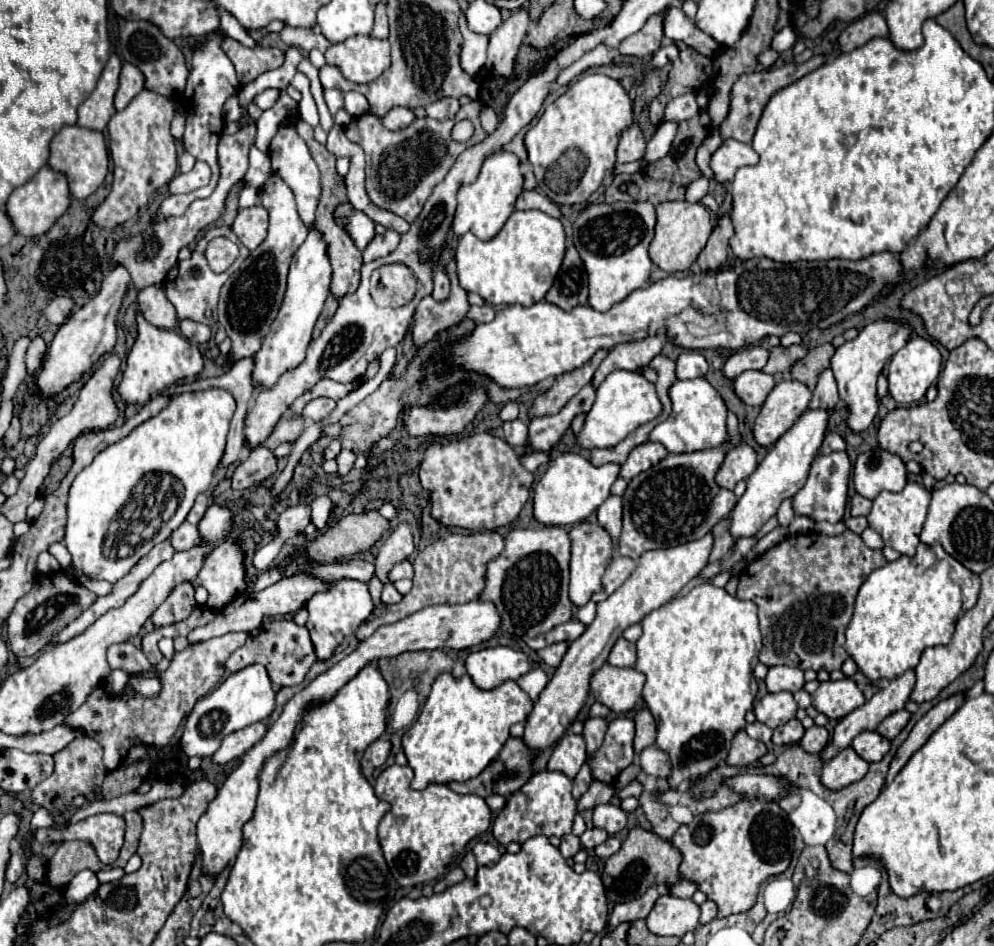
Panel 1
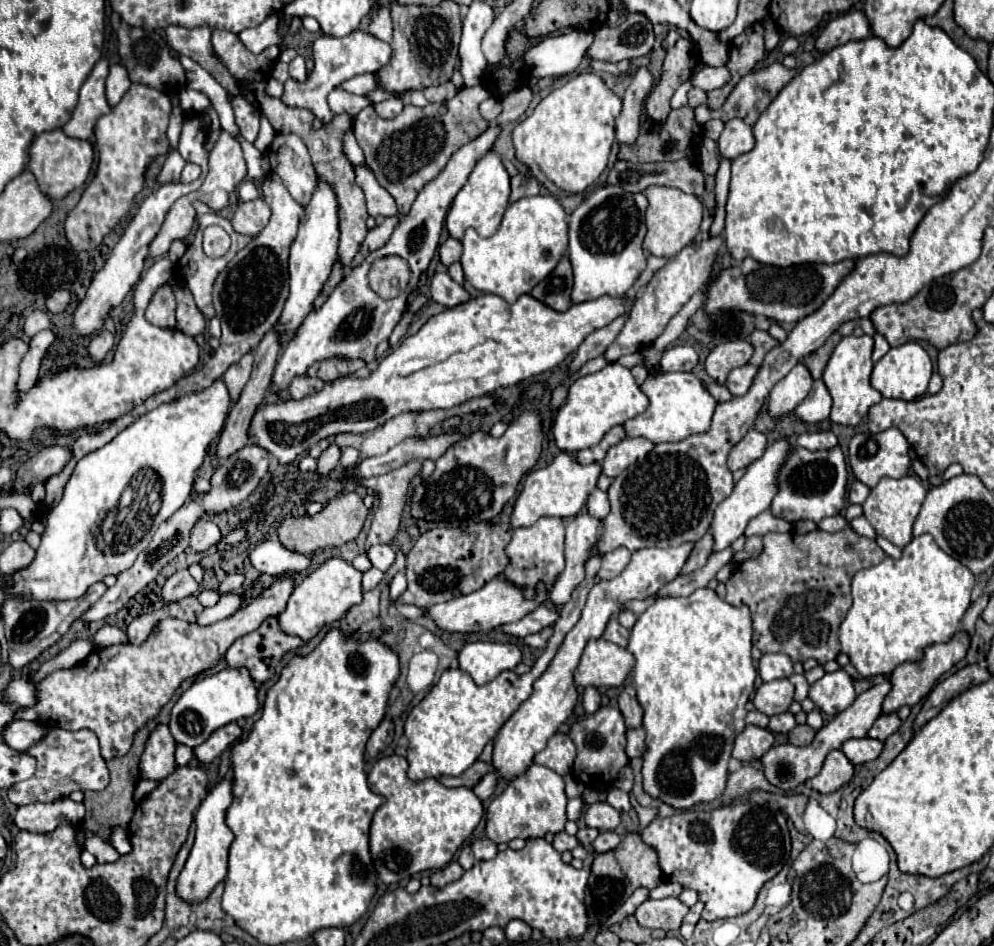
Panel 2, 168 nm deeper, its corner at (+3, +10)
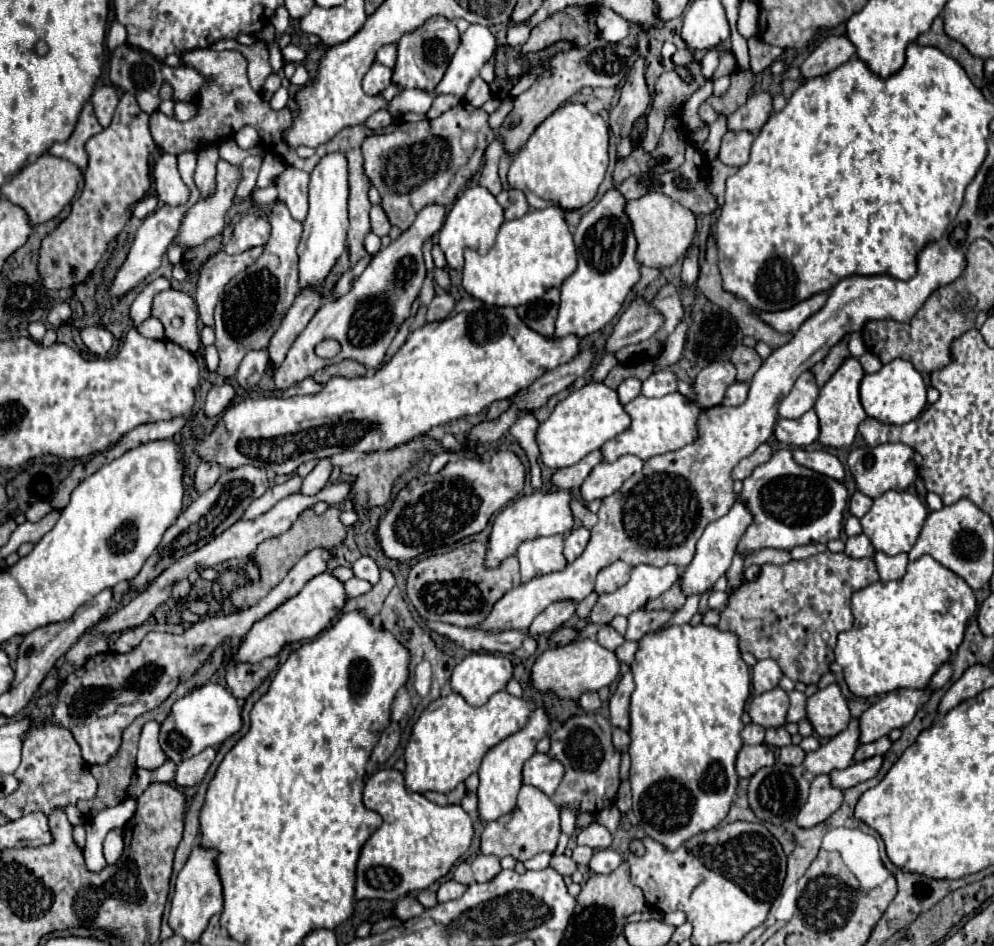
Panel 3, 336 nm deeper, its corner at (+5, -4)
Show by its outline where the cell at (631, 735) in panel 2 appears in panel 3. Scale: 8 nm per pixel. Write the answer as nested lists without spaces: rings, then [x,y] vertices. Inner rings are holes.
[[[614,728],[614,748],[620,752],[628,752],[628,746],[630,746],[630,734],[626,730]]]

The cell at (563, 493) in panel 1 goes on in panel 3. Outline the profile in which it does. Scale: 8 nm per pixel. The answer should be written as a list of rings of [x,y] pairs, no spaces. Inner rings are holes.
[[[534,490],[532,494],[520,496],[514,504],[504,508],[492,524],[486,566],[498,566],[506,556],[512,556],[520,546],[520,542],[524,540],[538,536],[552,536],[552,534],[568,534],[574,526],[574,516],[570,510],[572,498],[574,496],[570,490],[550,490],[550,492]]]

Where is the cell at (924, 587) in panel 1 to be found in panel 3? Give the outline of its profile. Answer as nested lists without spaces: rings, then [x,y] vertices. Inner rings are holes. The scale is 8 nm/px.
[[[928,554],[914,562],[908,562],[906,574],[900,580],[878,580],[854,592],[850,604],[854,614],[854,626],[838,636],[834,654],[836,662],[844,670],[844,680],[850,692],[862,698],[882,696],[896,688],[926,688],[936,670],[956,654],[964,638],[966,622],[976,612],[974,590],[958,574],[944,568]]]

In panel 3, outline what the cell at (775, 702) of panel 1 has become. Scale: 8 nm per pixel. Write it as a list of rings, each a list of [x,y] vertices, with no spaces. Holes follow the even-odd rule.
[[[774,688],[756,696],[748,708],[752,722],[760,724],[762,728],[784,726],[786,712],[788,712],[788,694],[782,688]]]

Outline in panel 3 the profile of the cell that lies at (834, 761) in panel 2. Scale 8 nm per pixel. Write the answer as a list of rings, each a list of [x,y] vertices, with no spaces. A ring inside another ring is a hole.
[[[828,774],[816,776],[810,786],[810,796],[796,816],[798,826],[810,828],[810,826],[824,822],[830,814],[834,814],[840,808],[842,796],[844,796],[844,792],[830,784]]]

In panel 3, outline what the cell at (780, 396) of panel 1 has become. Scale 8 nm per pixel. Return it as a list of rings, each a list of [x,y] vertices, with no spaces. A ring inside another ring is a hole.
[[[812,372],[800,374],[800,378],[794,382],[790,394],[780,402],[778,416],[780,418],[800,418],[804,412],[808,412],[818,398],[818,386],[812,376]]]

